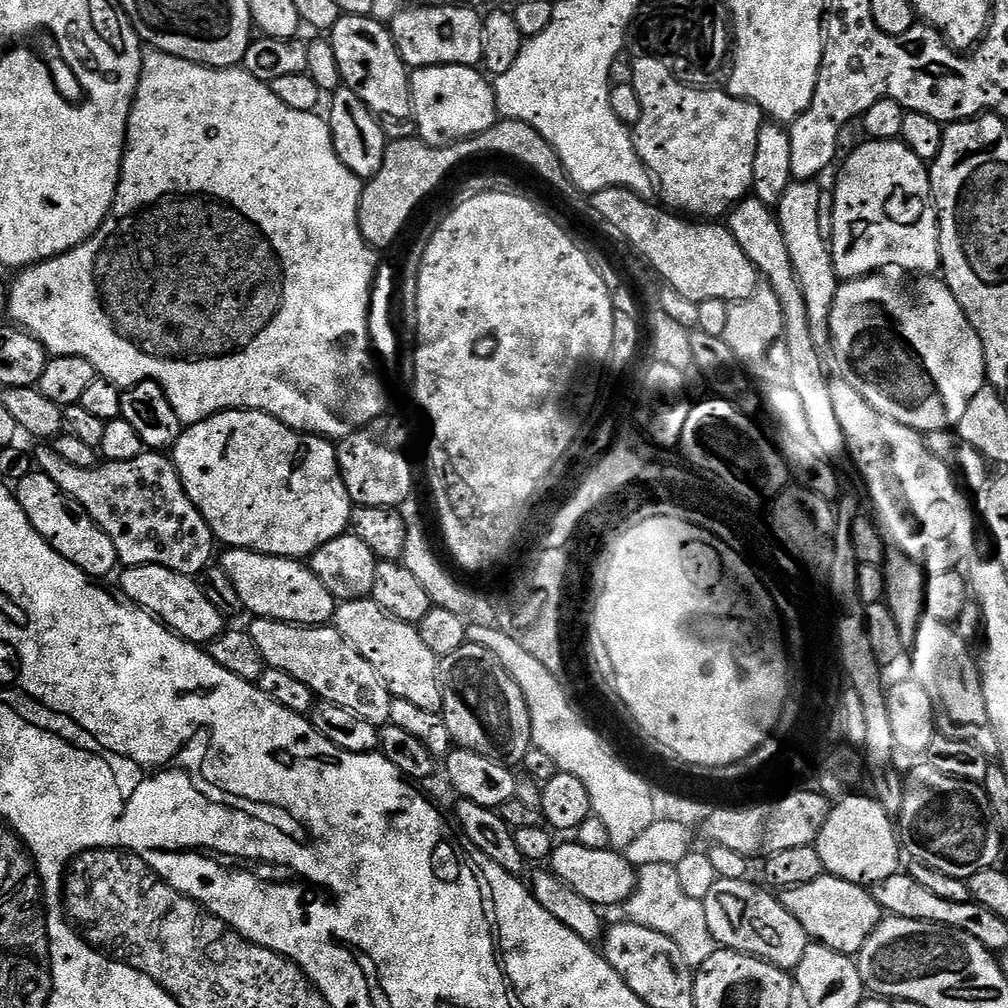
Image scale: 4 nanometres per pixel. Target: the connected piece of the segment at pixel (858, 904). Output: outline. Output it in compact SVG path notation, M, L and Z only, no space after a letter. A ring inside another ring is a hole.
M819 876L814 882L797 888L785 888L782 903L806 930L815 943L825 944L830 950L845 954L859 953L860 947L882 919L880 903L867 887L851 884L837 876Z

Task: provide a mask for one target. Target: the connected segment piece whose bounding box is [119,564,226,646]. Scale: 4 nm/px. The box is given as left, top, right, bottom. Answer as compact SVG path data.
M143 564L125 567L119 573L119 591L137 606L155 616L161 624L171 628L176 635L197 646L207 646L226 631L226 618L202 594L199 583L186 574L178 574L161 564Z

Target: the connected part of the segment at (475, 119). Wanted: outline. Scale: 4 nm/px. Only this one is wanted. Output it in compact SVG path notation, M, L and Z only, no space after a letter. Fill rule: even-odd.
M439 64L433 68L417 68L411 73L410 87L412 114L419 139L434 148L442 148L446 142L469 140L471 136L480 136L494 127L498 119L493 81L479 67L470 64Z

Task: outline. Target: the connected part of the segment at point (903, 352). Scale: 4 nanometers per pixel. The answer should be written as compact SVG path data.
M873 274L862 276L859 280L845 280L836 289L828 330L830 333L830 348L836 351L836 360L840 363L841 370L844 371L841 372L843 379L851 380L857 385L863 386L864 396L869 404L874 406L874 410L878 410L882 415L894 418L914 430L927 434L929 432L943 432L955 429L957 422L959 422L966 410L966 406L970 406L970 398L974 398L974 394L978 394L978 390L982 390L986 386L982 342L978 338L974 326L970 326L962 306L958 306L958 298L954 298L954 294L948 289L943 279L925 279L928 281L921 286L920 297L917 300L911 300L910 297L903 296L894 285L888 284L886 277L887 275L884 274Z

